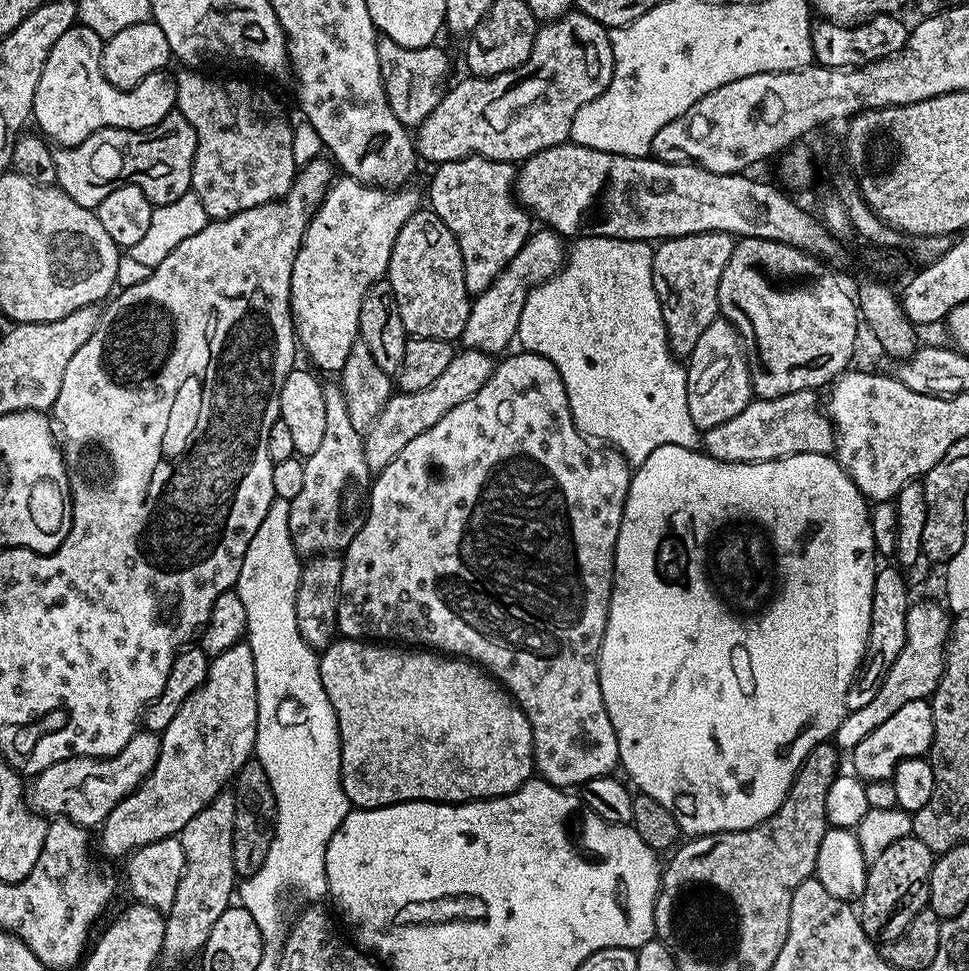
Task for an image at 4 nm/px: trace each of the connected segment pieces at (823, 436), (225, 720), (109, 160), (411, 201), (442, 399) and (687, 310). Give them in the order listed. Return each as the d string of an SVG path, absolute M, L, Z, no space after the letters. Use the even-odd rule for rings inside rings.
M795 392L786 394L782 398L769 400L753 399L751 404L742 410L742 414L734 414L730 422L722 422L722 426L707 429L702 436L702 448L715 460L725 460L731 464L757 464L763 460L781 460L799 452L831 453L836 446L836 434L828 419L825 409L816 401L817 393Z
M241 642L230 646L230 650L222 650L222 654L211 657L208 661L208 677L202 682L202 686L194 693L186 698L184 705L178 710L178 714L174 714L174 718L170 718L170 726L166 726L163 732L159 733L160 737L160 753L156 759L154 770L150 770L150 774L140 784L136 791L131 792L126 798L122 798L122 802L118 802L118 806L114 806L114 810L110 810L110 814L104 819L104 823L99 825L100 844L98 840L98 848L105 852L108 856L127 857L138 848L145 848L148 844L158 842L167 836L179 836L182 829L186 826L186 822L190 822L190 818L194 818L194 814L201 812L215 796L225 791L233 783L234 778L240 772L243 764L253 759L256 750L256 723L258 722L258 698L256 697L256 679L254 678L254 654L250 654L250 646L246 642Z
M173 110L158 122L158 126L138 130L125 128L103 128L86 142L69 148L57 147L54 151L54 170L56 184L63 192L70 194L78 206L95 209L110 194L113 188L121 184L136 184L146 194L152 205L174 202L192 186L192 167L196 135L194 126L178 110Z
M340 178L329 184L328 193L304 231L292 267L292 327L296 329L303 355L305 352L321 373L339 374L342 366L346 366L346 358L350 358L350 350L357 344L360 335L358 314L362 310L362 298L366 298L372 284L387 277L398 230L402 230L402 226L406 226L410 217L421 208L421 193L419 196L412 186L389 190L351 178Z
M473 348L460 350L453 355L450 366L446 366L444 373L430 386L426 386L426 390L397 391L393 394L386 402L382 414L374 418L374 426L363 433L369 473L375 474L383 470L387 464L394 462L394 458L398 458L398 454L402 454L402 450L406 450L406 446L410 446L410 442L414 442L414 438L418 438L418 434L426 434L426 430L430 430L434 422L446 418L446 414L450 414L454 406L478 394L478 390L482 390L482 386L486 386L486 382L492 377L493 367L494 360L489 353Z
M728 232L676 236L673 240L662 240L655 245L652 253L654 290L662 306L668 345L678 358L691 356L706 326L718 319L718 286L722 282L722 270L726 270L730 254L735 249L736 240Z

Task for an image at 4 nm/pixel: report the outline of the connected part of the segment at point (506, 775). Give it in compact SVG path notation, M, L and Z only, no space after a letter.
M347 638L333 640L319 653L318 659L322 690L326 690L326 698L330 706L334 706L334 714L338 722L342 790L346 790L346 798L353 809L385 808L391 804L405 804L411 800L434 800L437 804L465 804L467 800L489 800L495 796L505 796L521 788L526 781L533 779L534 761L530 722L512 697L512 693L489 676L480 665L463 658L453 658L448 654L437 654L432 650L405 650L400 646L381 646L376 642Z

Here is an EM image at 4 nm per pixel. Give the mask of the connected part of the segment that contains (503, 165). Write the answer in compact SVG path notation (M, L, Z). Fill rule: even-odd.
M467 156L461 160L451 160L445 164L435 165L434 171L436 172L432 176L432 181L428 184L428 196L426 192L426 200L430 203L431 211L438 214L438 218L447 228L456 235L456 241L458 242L458 250L462 250L462 262L464 263L464 277L466 278L466 290L470 294L479 294L486 290L490 286L490 282L494 282L498 278L498 274L502 274L502 270L510 263L518 254L518 250L522 250L522 246L527 242L530 233L534 228L534 220L531 215L521 206L519 200L514 198L514 185L516 182L516 173L518 171L515 163L506 160L491 160L485 156Z

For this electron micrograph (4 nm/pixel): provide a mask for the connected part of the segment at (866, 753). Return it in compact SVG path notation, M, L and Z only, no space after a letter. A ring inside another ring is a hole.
M928 700L918 702L906 702L902 710L897 710L874 734L866 734L858 746L850 749L852 756L851 771L865 782L874 780L891 781L898 762L906 758L924 756L931 749L932 735L934 734L934 718L932 717L932 705Z

